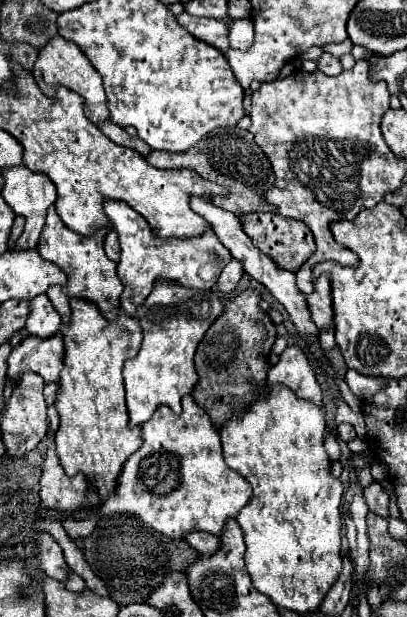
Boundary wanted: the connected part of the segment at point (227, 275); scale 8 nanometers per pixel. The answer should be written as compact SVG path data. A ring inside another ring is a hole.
M232 260L232 262L222 270L222 274L220 274L220 278L218 278L218 290L224 292L224 294L236 290L240 278L242 278L242 264L240 264L238 260Z

